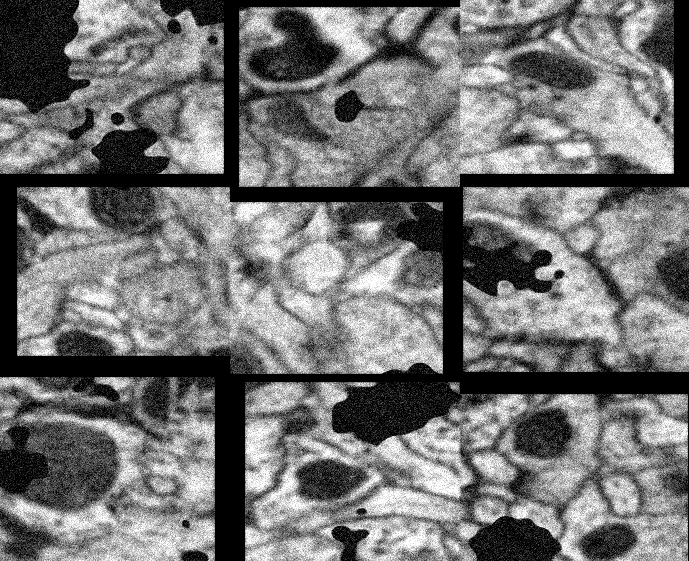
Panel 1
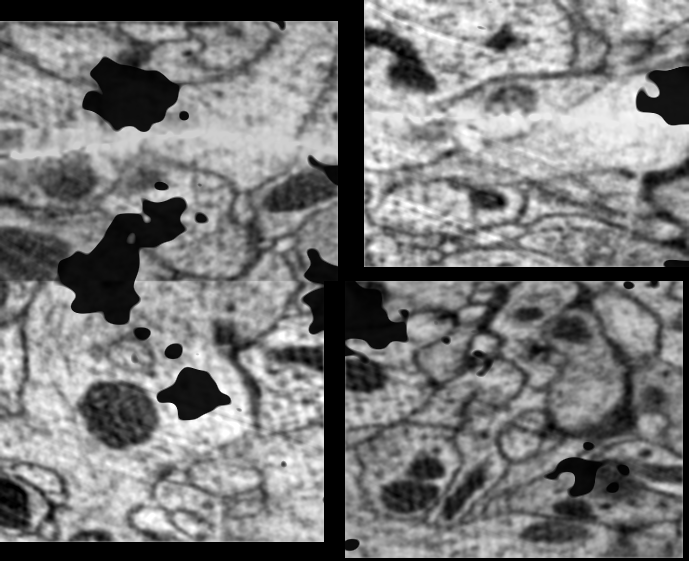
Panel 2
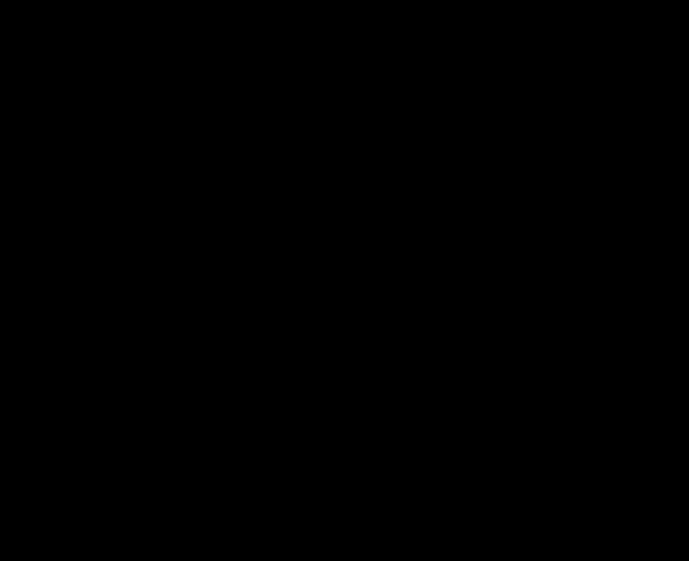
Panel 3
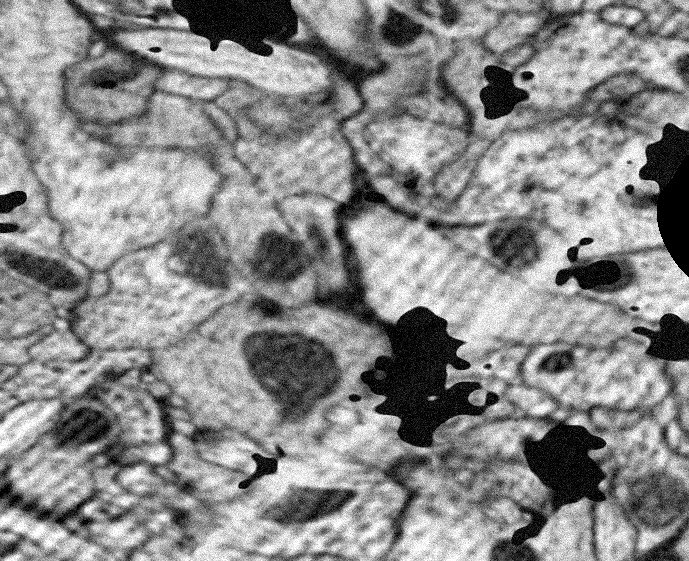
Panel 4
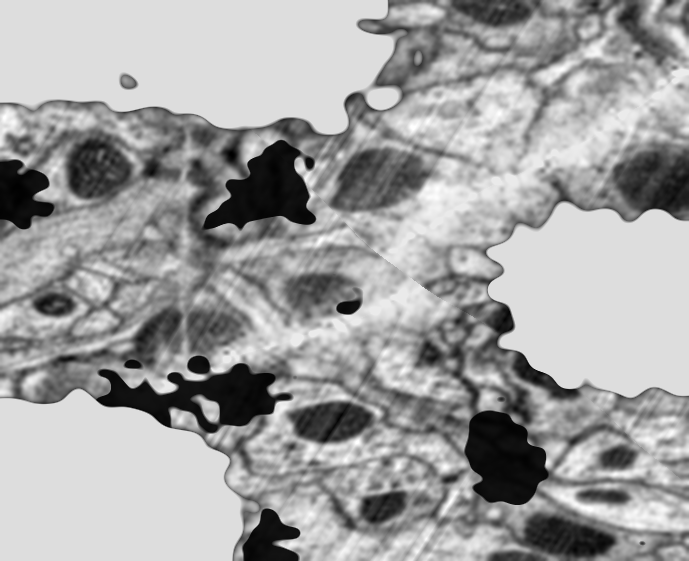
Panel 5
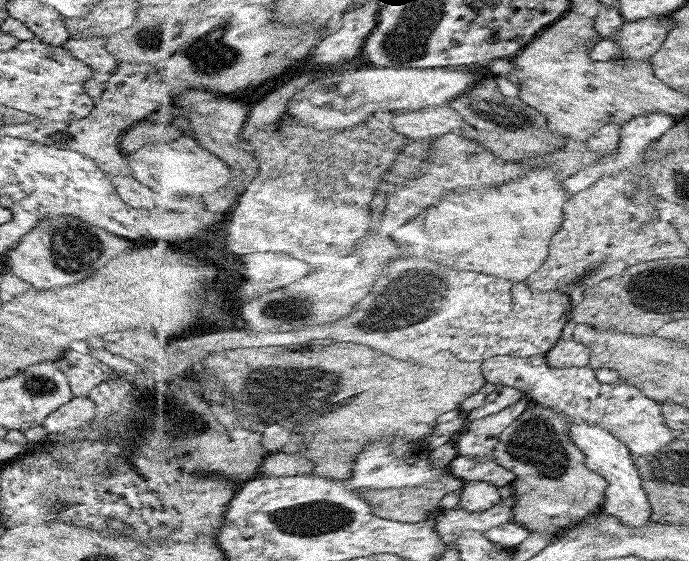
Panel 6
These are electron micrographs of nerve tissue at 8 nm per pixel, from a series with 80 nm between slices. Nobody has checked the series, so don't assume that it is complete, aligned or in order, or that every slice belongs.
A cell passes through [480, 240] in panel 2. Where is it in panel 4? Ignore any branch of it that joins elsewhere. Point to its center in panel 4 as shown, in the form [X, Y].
[535, 403]

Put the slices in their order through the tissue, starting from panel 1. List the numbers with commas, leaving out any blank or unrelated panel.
1, 5, 6, 4, 2

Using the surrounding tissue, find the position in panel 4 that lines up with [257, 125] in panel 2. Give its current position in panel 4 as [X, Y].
[82, 198]

